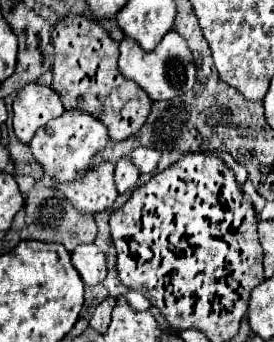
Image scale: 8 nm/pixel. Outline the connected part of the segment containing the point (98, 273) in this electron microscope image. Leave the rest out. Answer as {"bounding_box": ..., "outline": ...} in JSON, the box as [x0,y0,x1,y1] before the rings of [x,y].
{"bounding_box":[72,245,106,285],"outline":[[[78,245],[72,253],[72,265],[86,285],[98,285],[106,277],[106,257],[94,245]]]}

